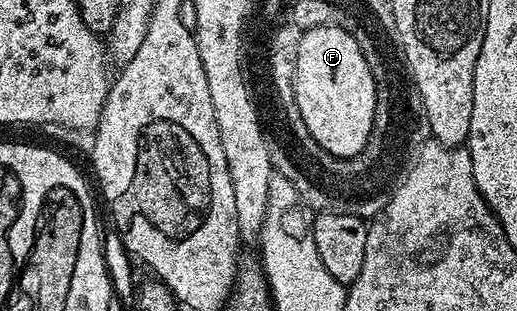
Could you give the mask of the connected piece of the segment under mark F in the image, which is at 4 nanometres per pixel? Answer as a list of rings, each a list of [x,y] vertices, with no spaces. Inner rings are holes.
[[[313,27],[300,37],[300,53],[295,75],[295,103],[308,131],[328,151],[340,159],[361,156],[374,133],[376,85],[372,69],[356,45],[356,37],[339,27]]]

